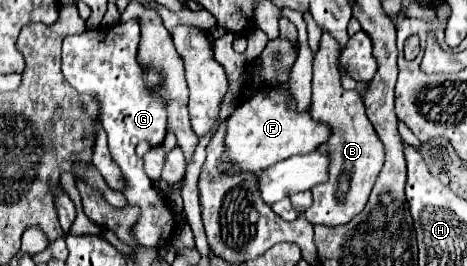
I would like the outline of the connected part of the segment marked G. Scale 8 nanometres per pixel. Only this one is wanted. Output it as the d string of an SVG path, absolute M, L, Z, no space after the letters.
M140 22L118 23L116 28L86 30L78 36L67 36L62 46L62 72L66 81L80 94L90 94L98 102L100 124L108 134L108 146L112 160L118 164L124 176L122 196L128 204L140 208L138 222L132 226L132 236L140 246L166 246L176 234L174 214L170 204L154 188L154 182L144 172L142 158L136 156L136 144L146 140L150 144L162 144L166 136L166 112L164 102L152 94L154 76L146 74L138 62L136 52L140 44Z

